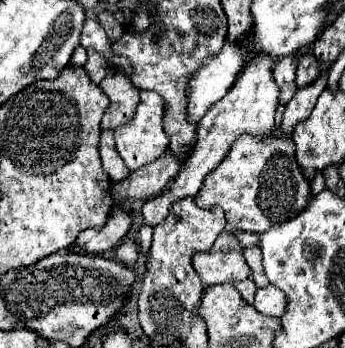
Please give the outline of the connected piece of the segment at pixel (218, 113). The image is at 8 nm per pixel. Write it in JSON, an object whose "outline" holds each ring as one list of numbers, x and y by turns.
{"outline":[[261,55,261,57,253,59,249,63,249,67,243,69,243,73,235,81,233,89,229,89,229,93,209,109,209,113,201,119,201,123,197,127,197,143,193,149,195,155,191,153,189,159,183,163,179,175,175,177,175,181,167,193,163,193,155,199,149,199,143,205,143,211,141,211,143,225,149,225,149,227,159,225,169,215,169,209,173,203,177,203,179,199,183,199,187,195,191,195,191,197,197,195,205,175,211,173,225,159,225,155,229,153,231,145,235,143,235,139,239,135,255,135,255,137,267,139,275,133,277,127,275,127,273,115,275,115,277,97,279,97,279,87,271,75,275,63,277,63,277,59,269,57,269,55]]}

